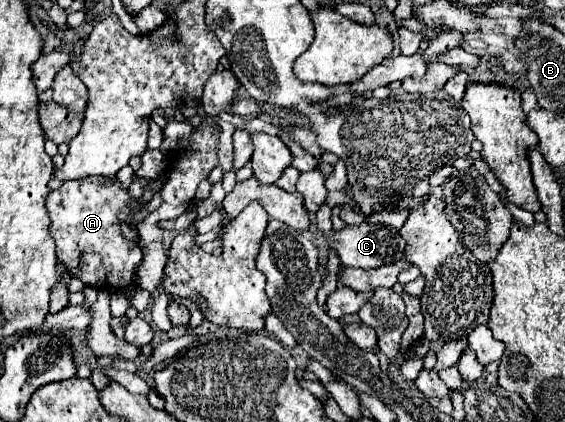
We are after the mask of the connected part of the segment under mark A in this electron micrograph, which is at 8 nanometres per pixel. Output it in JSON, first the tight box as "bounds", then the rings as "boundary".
{"bounds":[47,178,143,294],"boundary":[[[103,178],[71,180],[49,194],[47,210],[51,216],[51,234],[57,242],[57,256],[71,276],[111,294],[119,294],[125,286],[131,286],[143,252],[137,242],[125,240],[119,230],[117,212],[129,204],[133,206],[133,212],[139,210],[137,200],[131,200],[127,190],[121,190],[119,180],[113,180],[111,184],[103,184]]]}

